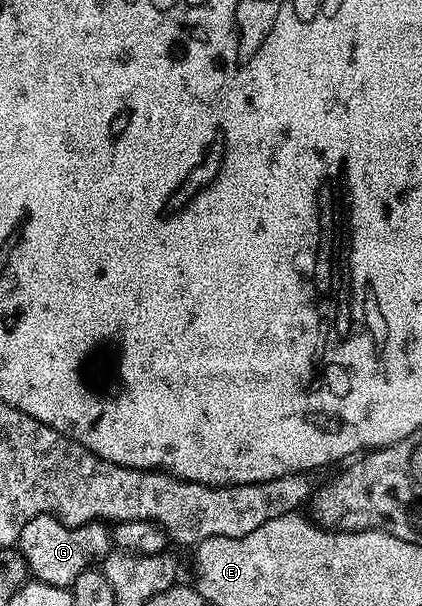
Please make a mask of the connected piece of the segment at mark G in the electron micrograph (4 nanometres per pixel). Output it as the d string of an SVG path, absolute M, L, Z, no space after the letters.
M37 514L17 537L16 549L21 551L23 560L29 565L30 575L38 582L72 587L79 572L90 569L111 549L111 530L104 521L88 522L82 526L64 526L60 518L52 514Z

